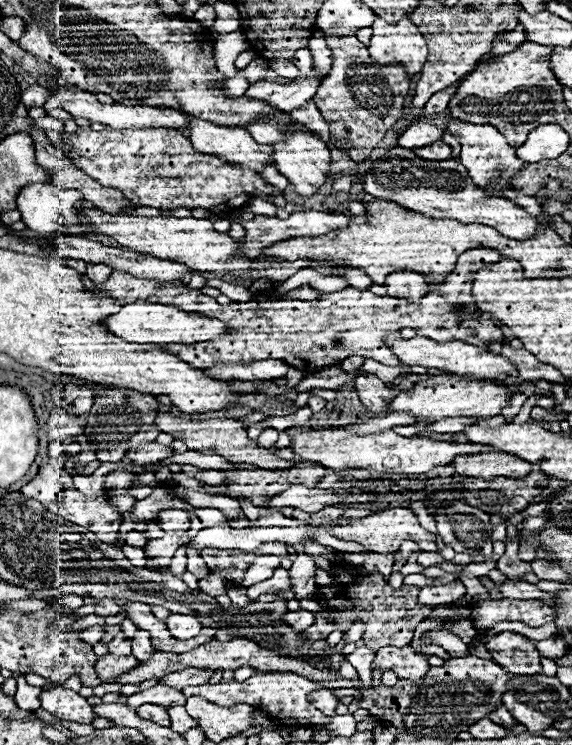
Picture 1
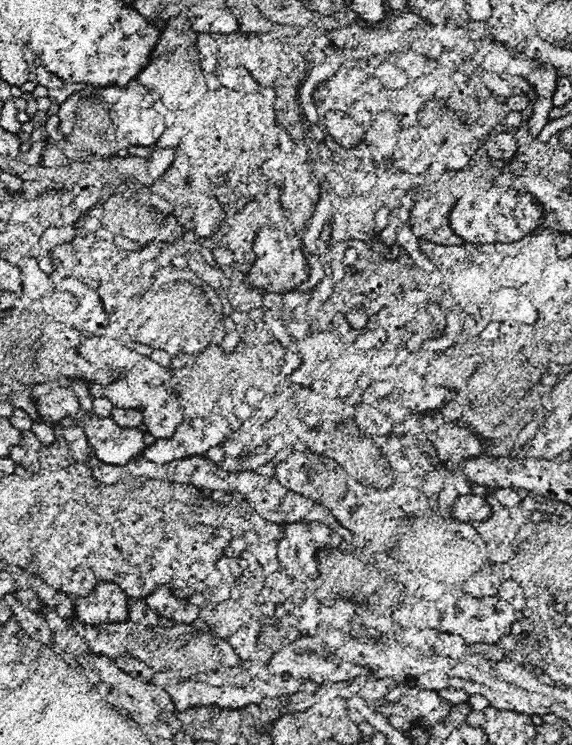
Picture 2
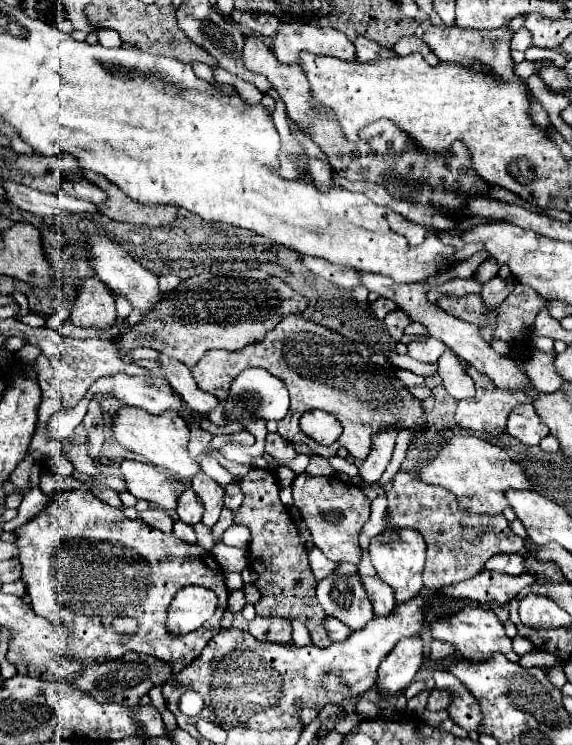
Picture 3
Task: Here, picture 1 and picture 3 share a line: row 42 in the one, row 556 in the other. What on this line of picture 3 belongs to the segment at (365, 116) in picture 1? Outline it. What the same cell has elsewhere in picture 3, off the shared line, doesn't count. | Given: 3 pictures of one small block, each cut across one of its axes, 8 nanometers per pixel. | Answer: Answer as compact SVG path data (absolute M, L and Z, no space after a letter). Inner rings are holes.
M306 472L298 474L292 484L294 506L300 510L302 520L312 532L314 546L320 548L334 562L350 562L358 564L362 560L362 550L358 546L358 534L362 526L370 518L370 500L368 496L354 484L342 482L338 476L310 476Z

